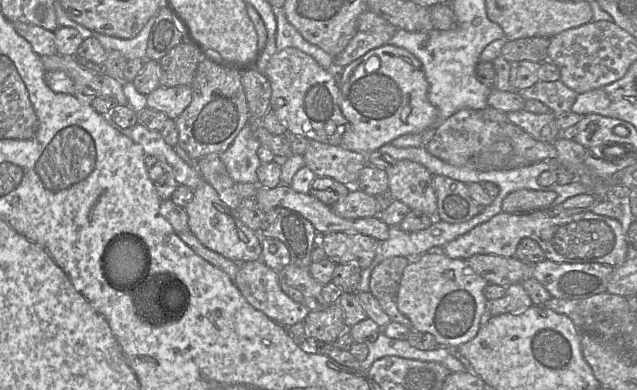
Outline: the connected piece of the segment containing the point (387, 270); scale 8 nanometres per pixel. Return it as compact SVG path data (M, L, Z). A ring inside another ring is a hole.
M401 256L389 257L380 262L371 273L370 292L391 321L414 330L411 321L397 307L397 295L401 278L408 264L408 259Z

